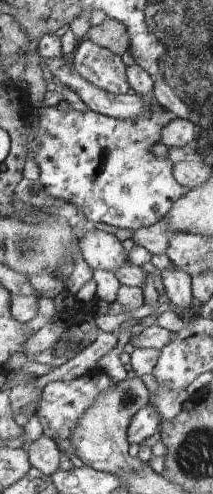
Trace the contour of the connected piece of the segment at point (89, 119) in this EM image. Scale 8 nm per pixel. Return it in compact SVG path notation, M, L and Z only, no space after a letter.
M154 93L144 97L152 109L145 115L133 119L116 119L89 109L86 113L61 111L45 106L39 110L40 127L31 129L29 139L30 158L34 159L40 171L40 181L45 192L72 204L90 221L103 223L119 229L137 231L160 223L173 208L173 205L190 189L181 186L176 179L176 165L170 159L159 159L151 153L151 147L161 142L164 128L178 119L172 112L163 108Z

